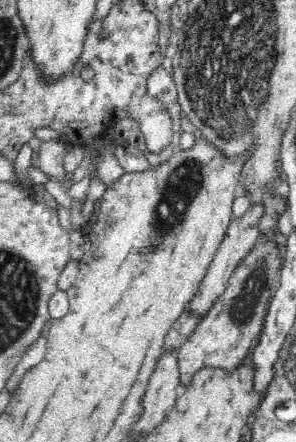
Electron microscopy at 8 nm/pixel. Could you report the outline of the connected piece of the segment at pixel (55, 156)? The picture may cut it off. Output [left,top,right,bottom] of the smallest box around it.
[40,141,73,188]

